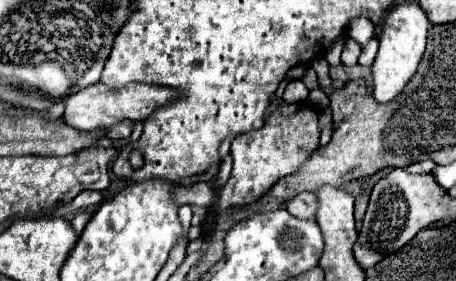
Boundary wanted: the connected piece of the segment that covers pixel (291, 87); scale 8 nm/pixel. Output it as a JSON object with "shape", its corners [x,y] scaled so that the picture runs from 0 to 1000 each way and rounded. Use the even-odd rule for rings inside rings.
{"shape":[[[640,285],[629,302],[618,352],[627,367],[656,367],[673,356],[678,320],[660,285]]]}

